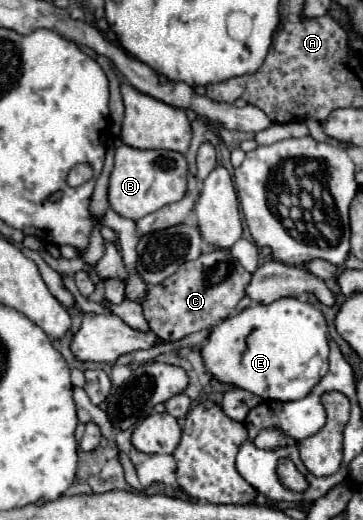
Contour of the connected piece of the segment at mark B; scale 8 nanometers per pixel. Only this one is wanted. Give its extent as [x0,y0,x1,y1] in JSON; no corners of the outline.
[109,144,187,220]

